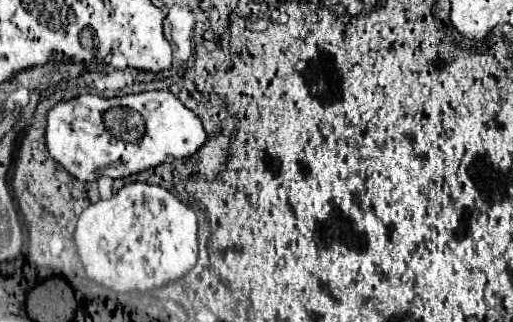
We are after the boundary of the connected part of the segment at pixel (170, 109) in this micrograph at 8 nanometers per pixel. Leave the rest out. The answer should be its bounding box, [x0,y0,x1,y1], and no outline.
[45,90,205,182]

